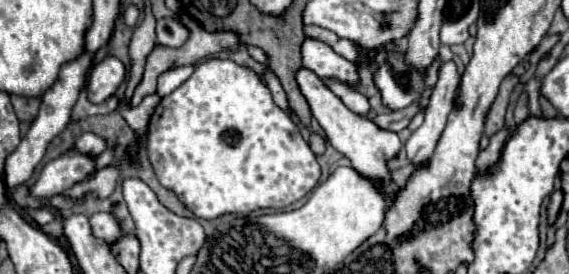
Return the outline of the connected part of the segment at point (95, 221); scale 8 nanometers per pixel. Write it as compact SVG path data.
M95 212L93 216L89 216L89 224L93 228L93 236L105 240L105 244L115 244L127 234L121 226L121 220L111 212Z

